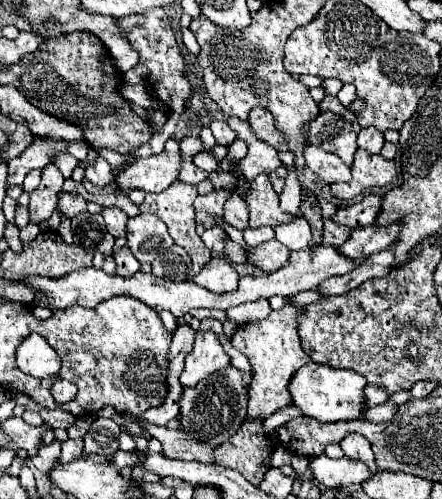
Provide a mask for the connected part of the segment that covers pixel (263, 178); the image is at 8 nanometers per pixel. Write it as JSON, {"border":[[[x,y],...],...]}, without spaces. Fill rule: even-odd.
{"border":[[[260,174],[252,184],[250,192],[246,194],[246,202],[250,208],[250,228],[260,228],[260,226],[278,226],[292,222],[294,216],[286,214],[280,210],[278,204],[278,194],[272,190],[270,180],[266,174]]]}

